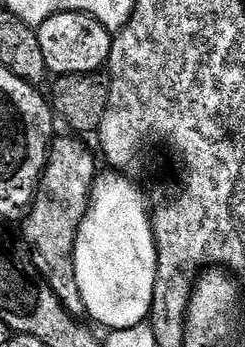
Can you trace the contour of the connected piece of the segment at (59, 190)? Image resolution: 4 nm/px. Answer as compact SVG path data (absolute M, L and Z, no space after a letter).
M69 137L53 139L46 156L46 167L38 179L38 189L34 191L34 200L21 223L20 238L39 277L50 286L69 316L82 320L87 313L80 288L74 283L74 245L80 224L86 219L86 210L90 207L96 173L93 156L78 143L81 141L77 137Z

